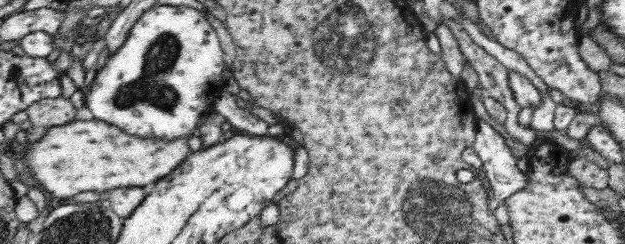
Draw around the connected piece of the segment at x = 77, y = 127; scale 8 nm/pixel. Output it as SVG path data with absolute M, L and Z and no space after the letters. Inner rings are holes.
M96 118L88 121L74 120L64 125L47 128L40 141L34 142L34 145L26 151L26 163L28 163L26 167L32 169L28 175L34 176L40 183L40 187L50 191L58 199L66 199L82 191L102 193L116 187L143 188L148 183L156 183L173 173L174 169L189 157L188 139L188 136L182 136L182 139L176 139L176 141L140 139L140 137L130 137L128 133L122 133L114 125L96 121Z

